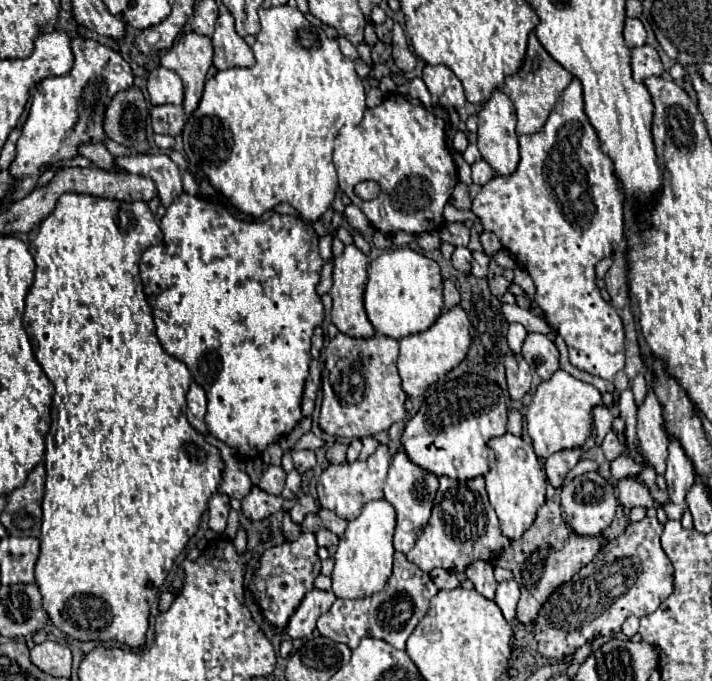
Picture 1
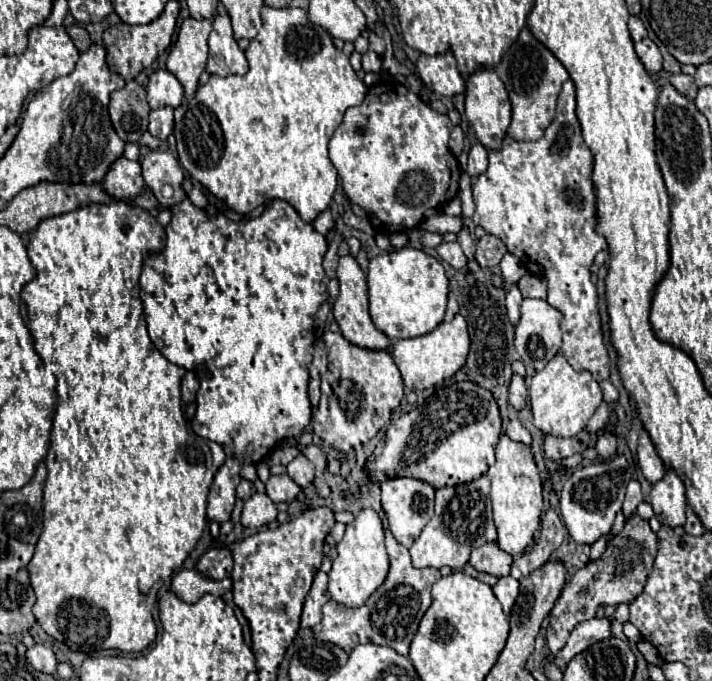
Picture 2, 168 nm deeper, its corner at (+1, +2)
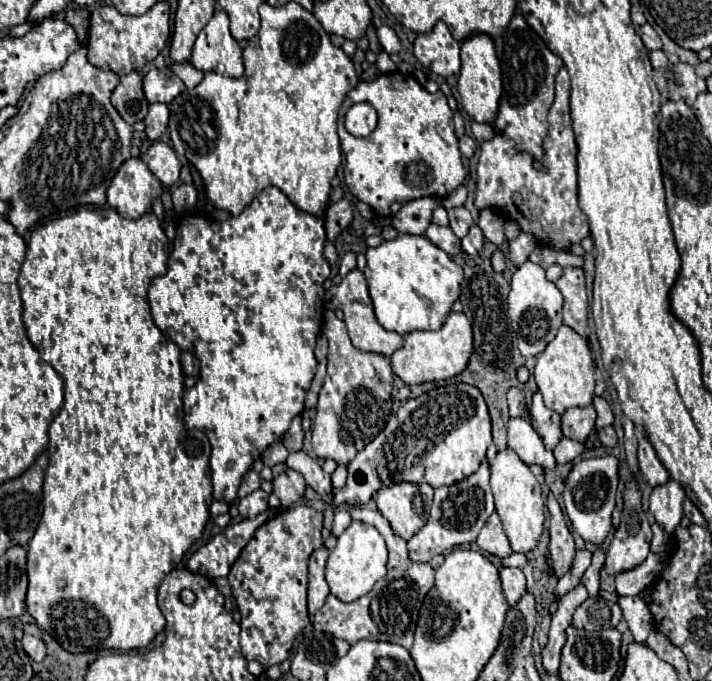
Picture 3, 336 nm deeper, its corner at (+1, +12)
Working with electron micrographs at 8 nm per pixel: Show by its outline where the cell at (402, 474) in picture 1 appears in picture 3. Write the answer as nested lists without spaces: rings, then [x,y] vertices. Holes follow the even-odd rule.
[[[399,482],[377,492],[377,510],[389,520],[395,534],[405,540],[425,526],[431,502],[433,488],[429,484]]]

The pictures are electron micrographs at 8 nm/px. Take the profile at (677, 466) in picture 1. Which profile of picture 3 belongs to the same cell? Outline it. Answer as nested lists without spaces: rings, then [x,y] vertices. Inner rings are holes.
[[[669,480],[667,484],[655,486],[651,492],[649,510],[653,512],[657,524],[669,534],[673,534],[673,530],[681,522],[683,500],[685,500],[685,492],[681,484],[677,484],[677,480]]]

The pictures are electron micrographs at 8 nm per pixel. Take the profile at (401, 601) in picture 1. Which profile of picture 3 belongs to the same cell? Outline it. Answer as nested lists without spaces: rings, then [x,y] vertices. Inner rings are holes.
[[[353,508],[351,512],[353,520],[361,520],[367,524],[373,524],[381,536],[385,538],[387,550],[389,550],[389,562],[387,562],[387,574],[383,580],[379,580],[373,590],[353,602],[341,602],[337,596],[329,594],[325,600],[325,606],[315,612],[313,616],[313,626],[315,630],[333,634],[335,638],[343,638],[349,644],[355,644],[361,638],[369,638],[369,640],[385,640],[385,642],[393,642],[399,644],[403,648],[411,648],[413,644],[413,632],[415,632],[415,624],[417,624],[417,614],[419,608],[423,604],[423,598],[427,596],[427,592],[433,586],[433,576],[435,570],[431,564],[421,564],[421,562],[413,562],[407,554],[407,542],[397,536],[391,530],[391,524],[377,512],[377,510],[367,510],[367,508]]]

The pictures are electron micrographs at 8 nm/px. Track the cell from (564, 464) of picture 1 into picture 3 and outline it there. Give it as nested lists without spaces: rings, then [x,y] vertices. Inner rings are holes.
[[[571,408],[561,418],[561,430],[565,438],[585,442],[589,432],[595,428],[595,408]]]

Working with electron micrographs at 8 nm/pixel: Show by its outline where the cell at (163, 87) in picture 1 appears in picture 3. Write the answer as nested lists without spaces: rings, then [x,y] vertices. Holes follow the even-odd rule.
[[[151,68],[143,78],[143,90],[147,102],[165,102],[169,104],[175,96],[185,90],[185,84],[169,68]]]

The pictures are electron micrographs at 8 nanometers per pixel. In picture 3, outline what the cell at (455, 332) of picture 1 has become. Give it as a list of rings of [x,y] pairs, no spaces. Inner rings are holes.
[[[451,312],[445,320],[445,324],[439,330],[431,332],[409,332],[403,336],[403,346],[391,356],[393,372],[405,382],[405,384],[423,384],[433,380],[447,380],[455,374],[459,374],[471,356],[473,350],[473,332],[471,322],[463,312]]]

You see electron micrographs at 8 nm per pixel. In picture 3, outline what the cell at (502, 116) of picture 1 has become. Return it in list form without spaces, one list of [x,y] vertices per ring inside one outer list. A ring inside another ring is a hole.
[[[485,34],[471,36],[461,44],[461,72],[459,72],[459,94],[465,112],[475,120],[475,122],[487,122],[493,124],[501,100],[501,68],[499,60],[495,56],[495,46],[493,40]]]

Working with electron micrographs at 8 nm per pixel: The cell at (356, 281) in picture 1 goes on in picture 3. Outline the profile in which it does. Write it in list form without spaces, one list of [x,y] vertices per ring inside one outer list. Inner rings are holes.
[[[353,268],[339,286],[335,286],[331,290],[331,300],[337,304],[337,308],[343,310],[345,314],[345,324],[347,324],[347,332],[349,332],[349,338],[353,342],[355,348],[359,350],[365,350],[365,352],[377,352],[377,354],[383,354],[383,356],[391,356],[397,348],[401,348],[403,344],[403,336],[399,336],[397,332],[389,332],[385,330],[377,318],[375,318],[375,312],[373,312],[373,304],[371,304],[371,296],[369,296],[369,290],[367,290],[367,282],[365,282],[365,276],[361,270]]]

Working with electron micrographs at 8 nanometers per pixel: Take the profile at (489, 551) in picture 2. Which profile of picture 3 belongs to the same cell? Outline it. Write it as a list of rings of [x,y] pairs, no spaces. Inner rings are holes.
[[[493,514],[485,522],[485,526],[481,528],[481,532],[477,536],[477,546],[483,552],[489,552],[489,554],[499,556],[499,558],[505,558],[505,556],[513,554],[513,548],[511,548],[509,540],[507,540],[507,534],[501,528],[501,520],[499,520],[497,514]]]

